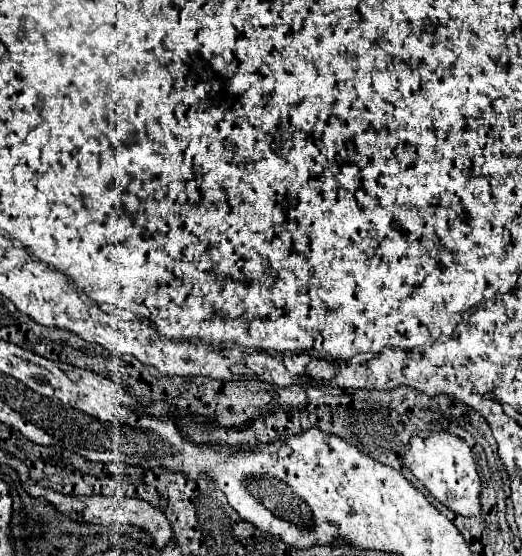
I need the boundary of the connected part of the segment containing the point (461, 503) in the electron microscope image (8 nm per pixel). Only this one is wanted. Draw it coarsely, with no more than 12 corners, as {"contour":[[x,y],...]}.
{"contour":[[447,431],[413,435],[407,469],[453,513],[481,515],[473,453]]}

